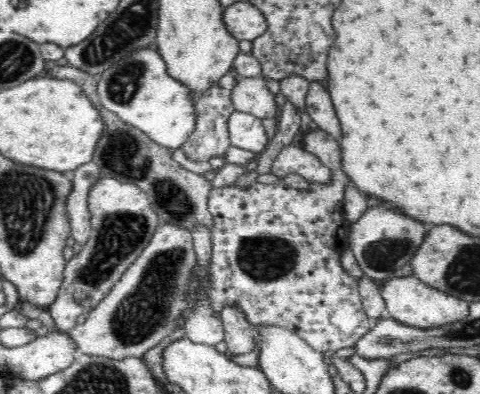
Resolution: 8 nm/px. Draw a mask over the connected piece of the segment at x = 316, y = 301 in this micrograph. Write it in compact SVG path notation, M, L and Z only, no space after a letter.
M316 129L309 133L303 133L301 147L306 153L316 156L324 166L330 169L330 182L320 184L319 182L310 182L309 189L296 189L288 187L284 182L276 182L274 185L258 183L252 184L251 187L234 187L228 185L220 188L213 188L208 197L208 208L213 217L212 233L212 254L205 276L205 294L209 298L209 305L215 316L220 317L222 306L237 306L249 322L266 322L278 323L278 326L284 326L286 330L293 331L300 338L303 338L310 346L314 347L322 355L338 355L343 349L350 349L353 342L370 326L369 316L365 313L360 293L358 292L357 280L346 273L340 261L340 254L349 244L350 225L345 221L342 200L344 200L344 190L348 184L349 178L342 170L342 154L339 142L331 137L327 132Z

